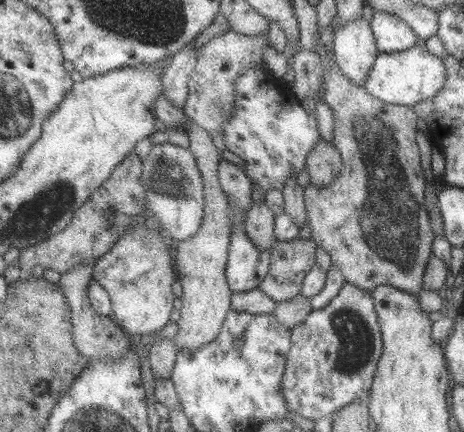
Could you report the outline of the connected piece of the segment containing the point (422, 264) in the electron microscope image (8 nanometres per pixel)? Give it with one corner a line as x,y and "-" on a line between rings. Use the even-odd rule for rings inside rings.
323,42
318,53
324,62
324,76
327,77
323,100
335,114
335,139
332,143
340,149
345,168
342,175
326,187
317,189
315,184
310,183
305,188
311,236
331,256
332,263
341,268
347,282
370,291
381,285
391,285
411,291
419,298
418,290
425,288
425,273
434,254
436,239
425,202
427,179
417,144
417,122
421,116
415,112
415,107
389,104
367,92
363,86
353,83
341,71
335,53
329,54

